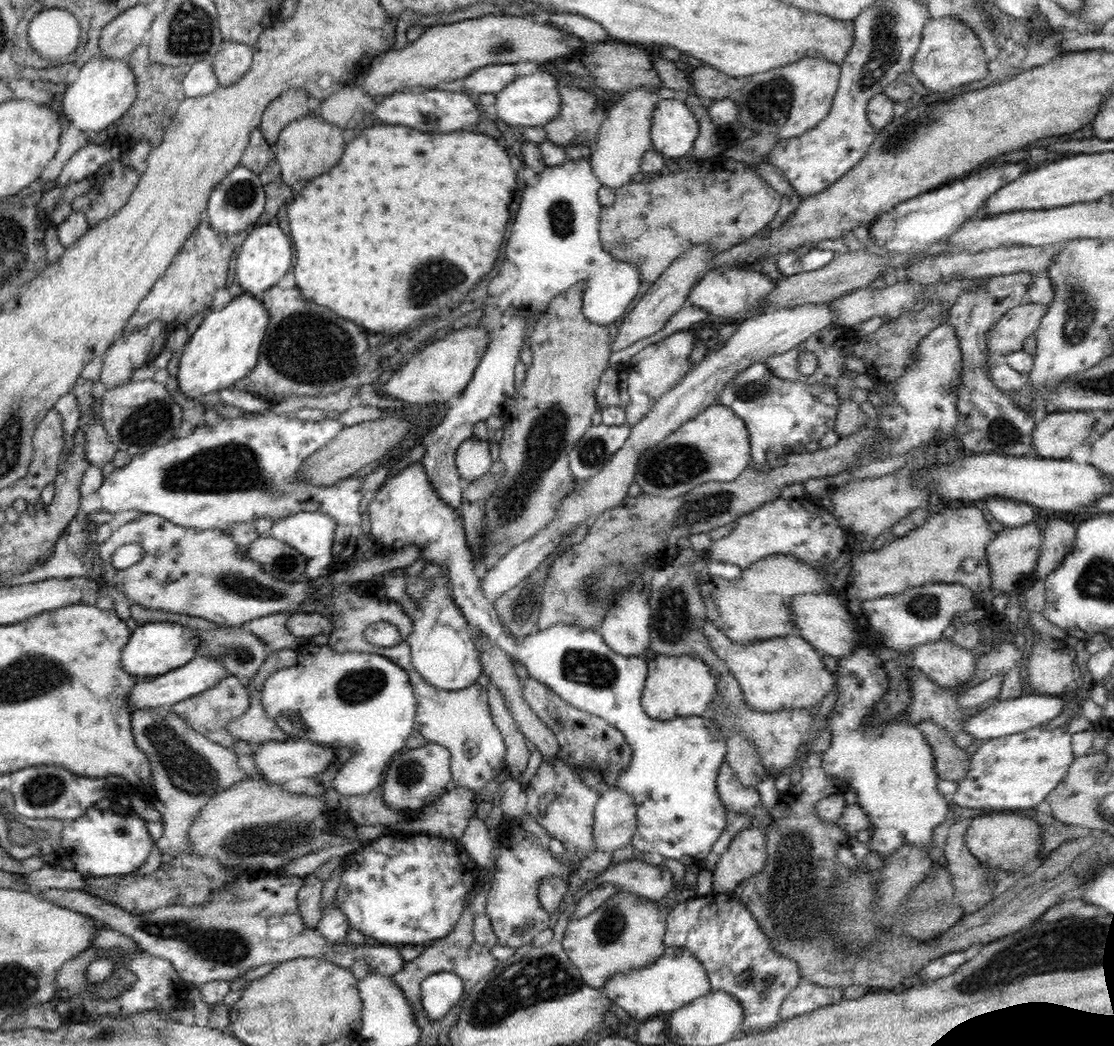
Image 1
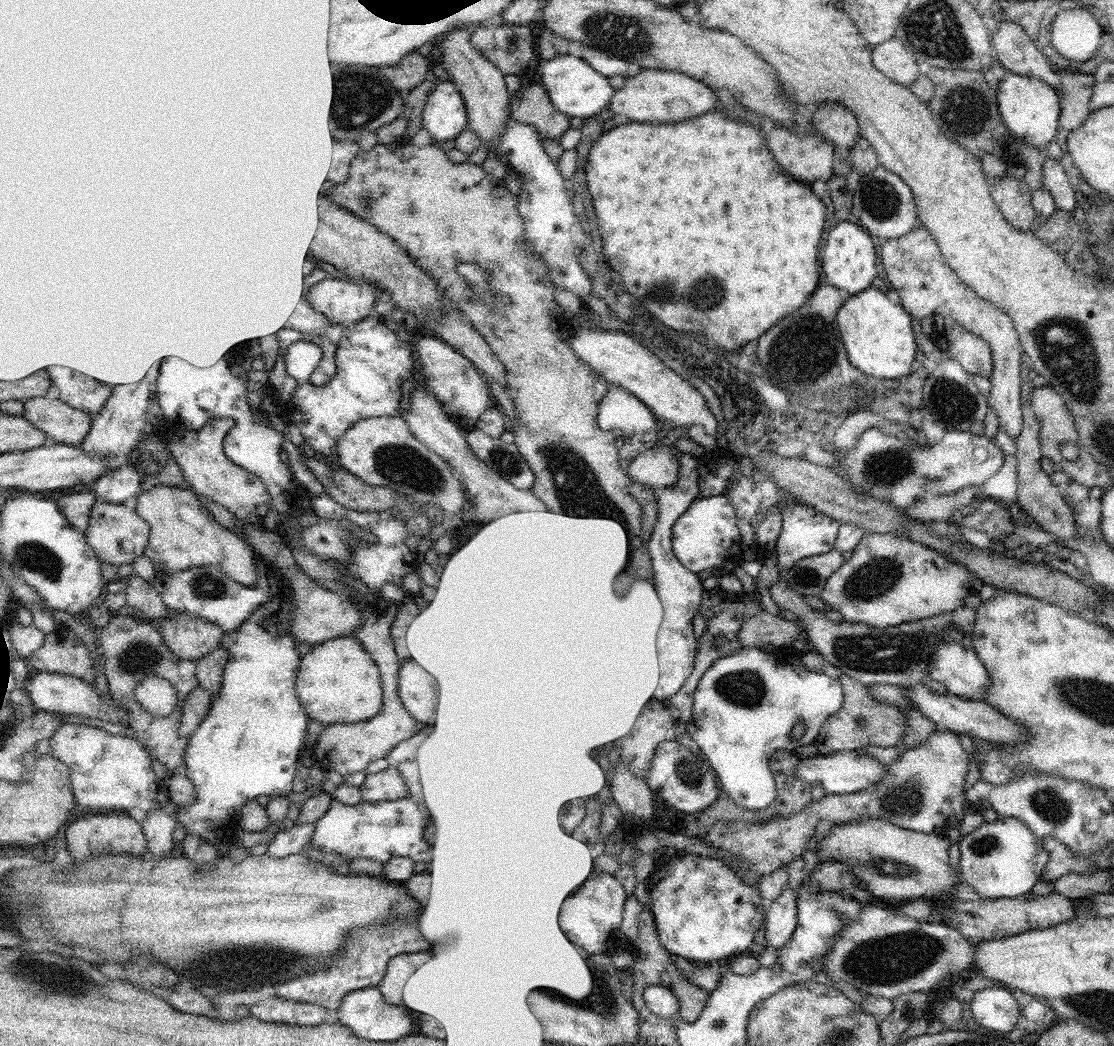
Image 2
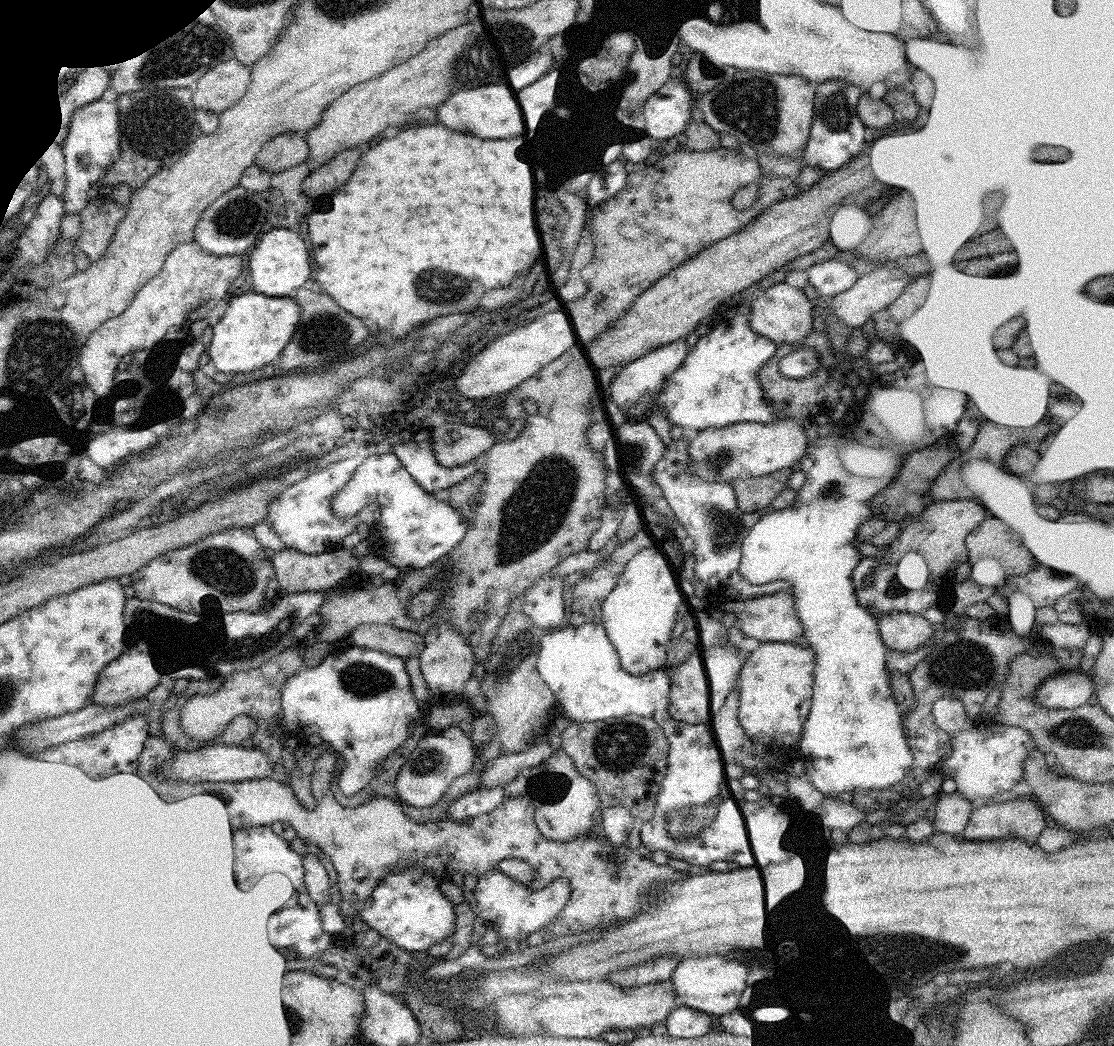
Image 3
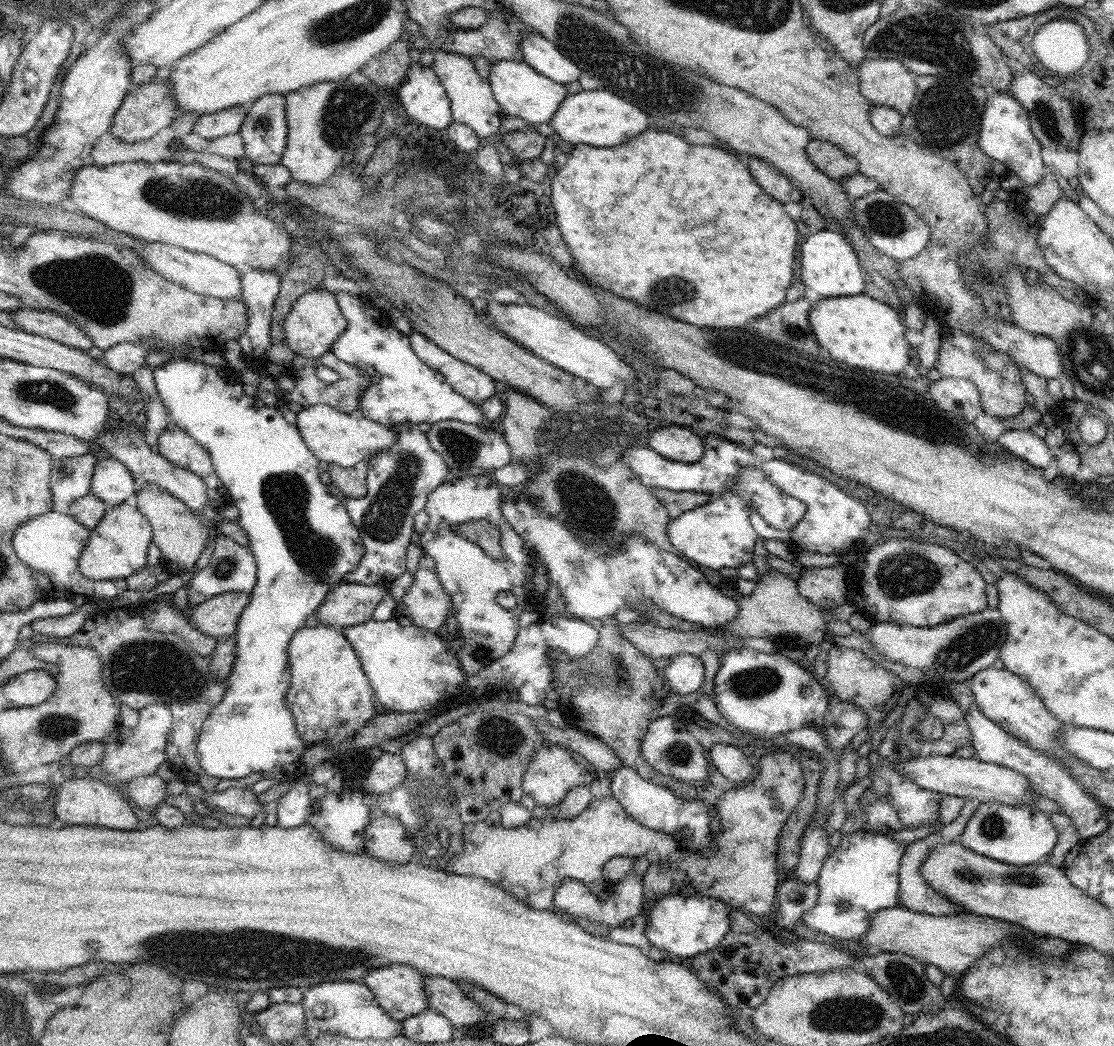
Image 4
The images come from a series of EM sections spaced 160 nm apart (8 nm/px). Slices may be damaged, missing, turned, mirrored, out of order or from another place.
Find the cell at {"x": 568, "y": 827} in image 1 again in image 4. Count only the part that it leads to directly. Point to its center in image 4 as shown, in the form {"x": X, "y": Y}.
{"x": 552, "y": 773}

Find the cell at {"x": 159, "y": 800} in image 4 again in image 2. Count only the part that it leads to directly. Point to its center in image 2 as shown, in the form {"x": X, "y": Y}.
{"x": 159, "y": 825}

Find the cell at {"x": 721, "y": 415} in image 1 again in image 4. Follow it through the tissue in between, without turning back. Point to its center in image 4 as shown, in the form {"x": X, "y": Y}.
{"x": 342, "y": 439}

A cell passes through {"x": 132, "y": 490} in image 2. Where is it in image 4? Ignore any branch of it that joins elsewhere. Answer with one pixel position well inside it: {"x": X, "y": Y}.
{"x": 113, "y": 481}

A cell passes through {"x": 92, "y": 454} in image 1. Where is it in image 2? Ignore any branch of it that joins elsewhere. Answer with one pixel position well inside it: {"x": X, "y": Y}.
{"x": 914, "y": 266}

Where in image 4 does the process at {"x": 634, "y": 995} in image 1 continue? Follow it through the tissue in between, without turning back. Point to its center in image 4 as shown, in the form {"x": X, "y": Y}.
{"x": 401, "y": 991}

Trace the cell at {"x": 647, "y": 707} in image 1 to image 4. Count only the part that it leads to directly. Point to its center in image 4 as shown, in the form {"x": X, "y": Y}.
{"x": 411, "y": 668}

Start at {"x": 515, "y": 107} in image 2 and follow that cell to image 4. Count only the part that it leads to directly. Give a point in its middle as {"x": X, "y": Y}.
{"x": 527, "y": 145}

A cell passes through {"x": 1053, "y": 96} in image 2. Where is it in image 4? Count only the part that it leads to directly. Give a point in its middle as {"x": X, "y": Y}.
{"x": 1006, "y": 136}

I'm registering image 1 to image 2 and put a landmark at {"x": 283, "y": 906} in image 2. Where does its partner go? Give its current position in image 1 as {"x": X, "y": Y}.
{"x": 822, "y": 898}

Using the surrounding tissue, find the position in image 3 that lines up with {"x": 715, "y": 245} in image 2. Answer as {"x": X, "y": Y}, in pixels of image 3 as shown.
{"x": 421, "y": 246}

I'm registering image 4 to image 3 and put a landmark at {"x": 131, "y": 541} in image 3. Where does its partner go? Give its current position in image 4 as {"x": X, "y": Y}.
{"x": 994, "y": 555}

